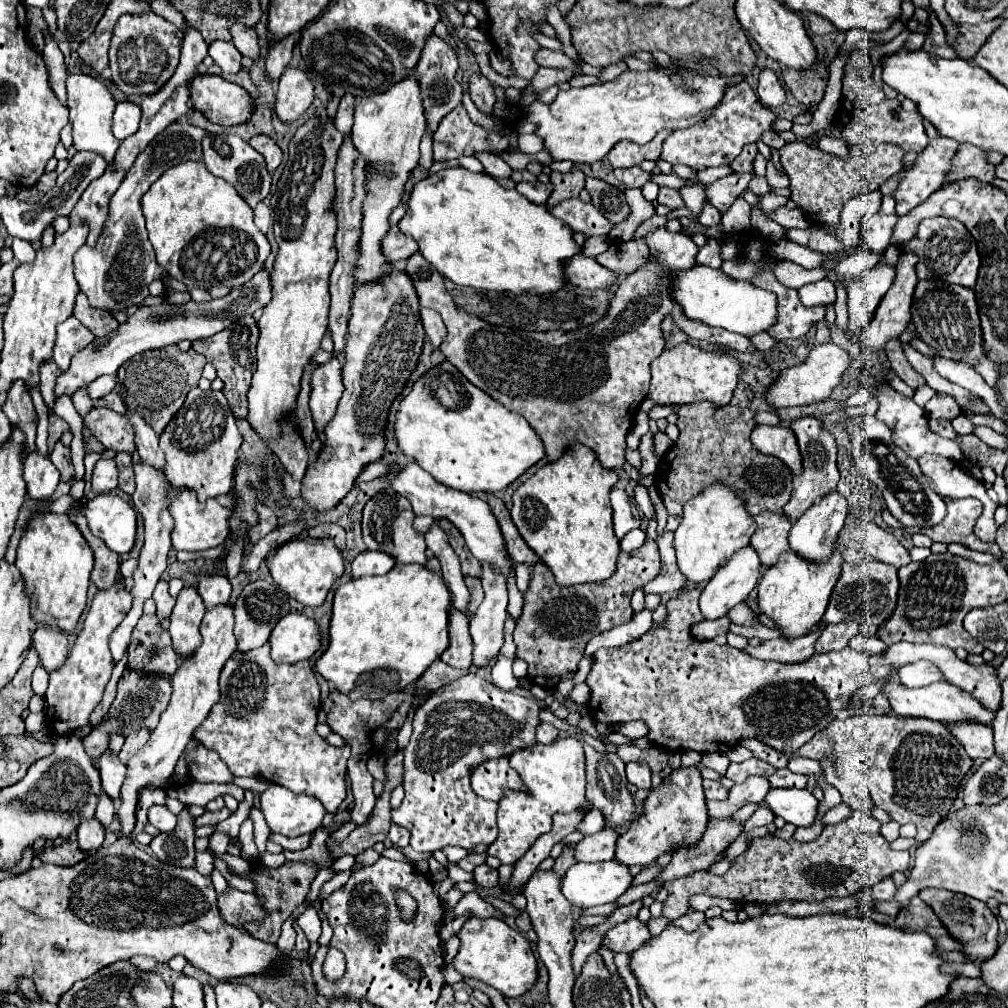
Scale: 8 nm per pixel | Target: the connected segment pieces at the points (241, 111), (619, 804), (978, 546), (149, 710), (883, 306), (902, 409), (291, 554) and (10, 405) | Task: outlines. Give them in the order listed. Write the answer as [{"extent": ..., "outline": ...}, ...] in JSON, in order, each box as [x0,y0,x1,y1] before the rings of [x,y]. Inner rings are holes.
[{"extent":[189,75,253,125],"outline":[[[197,75],[189,85],[191,103],[199,113],[217,125],[237,125],[251,117],[253,99],[221,75]]]},{"extent":[585,745,637,829],"outline":[[[585,745],[585,757],[587,757],[587,801],[603,811],[605,821],[613,829],[623,829],[629,825],[637,813],[637,805],[627,791],[627,777],[625,777],[625,763],[615,753],[597,753],[591,745]]]},{"extent":[905,497,1003,559],"outline":[[[945,497],[945,503],[947,503],[947,517],[943,519],[941,525],[923,529],[911,527],[905,530],[910,534],[922,532],[933,541],[939,541],[939,543],[945,543],[945,545],[961,543],[969,549],[987,551],[993,557],[1001,559],[1003,553],[999,553],[999,547],[995,543],[981,543],[973,535],[975,521],[979,519],[979,501],[975,501],[975,499],[955,499],[955,501],[951,501],[951,497]]]},{"extent":[83,673,171,757],"outline":[[[123,673],[117,683],[117,697],[103,719],[93,731],[83,739],[89,757],[101,757],[109,749],[109,741],[115,733],[127,735],[139,729],[153,731],[163,713],[163,697],[171,697],[171,677],[139,677],[139,673]]]},{"extent":[867,253,917,353],"outline":[[[901,253],[895,267],[895,281],[883,295],[877,313],[867,329],[867,349],[871,353],[885,349],[887,341],[897,339],[911,321],[911,297],[917,285],[915,263],[917,257],[913,253]]]},{"extent":[875,387,963,461],"outline":[[[883,387],[879,391],[879,409],[877,409],[877,415],[875,415],[879,421],[883,421],[891,433],[893,433],[893,441],[895,445],[899,445],[899,449],[903,449],[909,457],[913,459],[919,459],[921,455],[925,453],[935,453],[935,455],[941,455],[941,457],[949,457],[949,459],[955,459],[955,461],[961,461],[963,459],[963,453],[959,449],[959,445],[955,441],[949,441],[949,439],[943,439],[939,435],[935,435],[931,429],[929,429],[929,423],[927,423],[927,413],[923,407],[919,407],[911,397],[905,397],[901,393],[897,393],[895,389],[891,387]]]},{"extent":[265,537,343,607],"outline":[[[313,537],[291,539],[281,547],[271,549],[265,563],[279,589],[283,589],[291,599],[309,607],[321,605],[333,583],[343,575],[341,551],[333,545],[333,541],[327,539],[313,539]]]},{"extent":[3,381,37,451],"outline":[[[15,381],[13,387],[9,389],[9,399],[3,405],[5,415],[9,421],[19,427],[19,431],[25,433],[25,449],[27,451],[37,451],[35,445],[35,435],[37,435],[37,413],[31,403],[31,395],[25,389],[23,381]]]}]

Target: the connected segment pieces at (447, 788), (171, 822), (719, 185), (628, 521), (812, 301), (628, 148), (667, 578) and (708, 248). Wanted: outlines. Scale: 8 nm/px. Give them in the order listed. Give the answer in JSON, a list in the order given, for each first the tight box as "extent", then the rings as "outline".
[{"extent":[391,673,539,853],"outline":[[[475,673],[433,691],[415,713],[413,735],[403,761],[405,799],[399,809],[391,811],[393,823],[411,831],[411,847],[431,853],[447,845],[465,849],[491,845],[497,839],[497,803],[473,793],[469,771],[491,757],[499,757],[499,749],[511,755],[517,749],[531,747],[537,725],[539,707],[535,699],[503,691]]]},{"extent":[149,805,177,831],"outline":[[[153,805],[149,809],[149,823],[159,831],[171,831],[177,825],[177,817],[165,805]]]},{"extent":[705,173,751,213],"outline":[[[731,173],[731,175],[707,185],[707,189],[705,189],[707,199],[711,205],[715,205],[723,213],[733,205],[733,201],[739,195],[745,193],[749,181],[751,181],[751,173]]]},{"extent":[611,489,641,539],"outline":[[[623,489],[611,491],[611,507],[613,507],[613,523],[615,535],[621,539],[625,533],[641,525],[641,515],[631,503],[631,497]]]},{"extent":[799,278,835,307],"outline":[[[827,278],[799,289],[799,299],[805,307],[827,305],[835,301],[835,285]]]},{"extent":[607,131,671,167],"outline":[[[659,131],[647,145],[635,145],[633,141],[621,141],[619,145],[615,145],[615,149],[607,155],[609,163],[613,167],[633,167],[633,165],[641,165],[641,161],[645,159],[653,159],[657,161],[661,155],[661,147],[663,141],[667,139],[671,131]]]},{"extent":[645,531,685,595],"outline":[[[667,531],[661,539],[657,539],[659,551],[661,551],[661,571],[655,577],[655,581],[649,581],[645,585],[645,593],[655,591],[659,595],[663,595],[663,593],[677,595],[677,593],[683,591],[685,579],[683,579],[683,575],[679,573],[679,569],[675,565],[675,551],[673,551],[671,541],[673,541],[673,533],[667,533]]]},{"extent":[697,237,723,269],"outline":[[[709,237],[707,245],[701,247],[701,251],[699,251],[699,255],[697,255],[697,263],[709,265],[709,267],[713,267],[713,269],[719,269],[719,267],[721,267],[723,261],[721,261],[721,257],[719,257],[719,243],[717,243],[717,239]]]}]

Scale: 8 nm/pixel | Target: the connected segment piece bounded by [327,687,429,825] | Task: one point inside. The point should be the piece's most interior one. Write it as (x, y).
(365, 724)

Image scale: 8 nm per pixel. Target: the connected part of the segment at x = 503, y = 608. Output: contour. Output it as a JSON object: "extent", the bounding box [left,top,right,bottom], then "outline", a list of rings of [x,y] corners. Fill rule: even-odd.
{"extent":[471,563,507,669],"outline":[[[483,563],[481,575],[485,599],[479,605],[475,617],[471,617],[473,637],[473,665],[483,669],[495,659],[503,647],[503,625],[507,619],[507,585],[505,577]]]}

